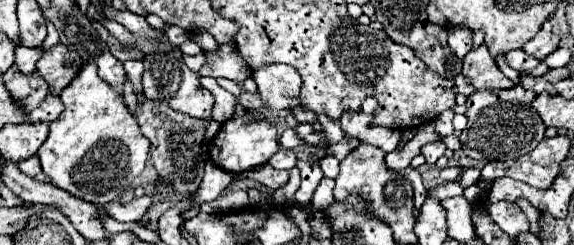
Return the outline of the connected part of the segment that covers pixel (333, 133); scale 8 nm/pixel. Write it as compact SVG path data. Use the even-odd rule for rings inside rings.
M319 114L317 119L323 125L323 133L325 133L329 145L335 145L335 143L339 143L343 139L343 131L339 127L339 121L333 121L333 119L329 119L325 114Z

